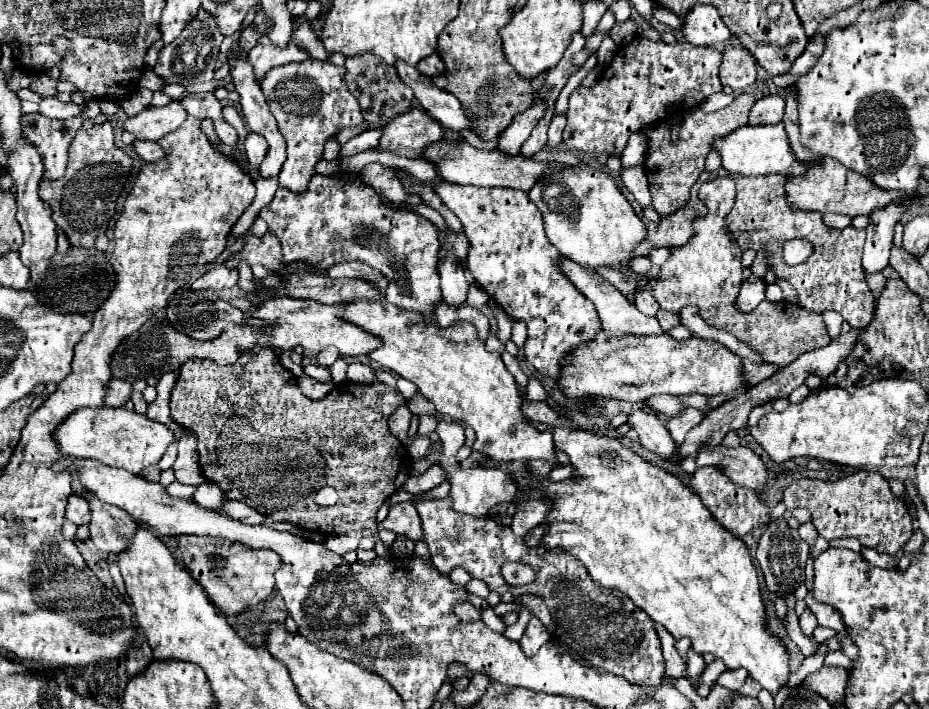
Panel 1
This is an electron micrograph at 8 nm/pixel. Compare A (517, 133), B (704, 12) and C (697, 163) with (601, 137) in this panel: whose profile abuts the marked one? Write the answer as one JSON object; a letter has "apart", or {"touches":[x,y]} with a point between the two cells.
{"A":"apart","B":{"touches":[703,45]},"C":{"touches":[652,124]}}

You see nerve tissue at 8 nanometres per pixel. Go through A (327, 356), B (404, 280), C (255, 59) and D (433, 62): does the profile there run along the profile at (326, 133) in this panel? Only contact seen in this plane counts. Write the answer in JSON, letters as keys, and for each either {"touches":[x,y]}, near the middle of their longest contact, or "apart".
{"A":"apart","B":{"touches":[301,190]},"C":{"touches":[283,64]},"D":"apart"}

